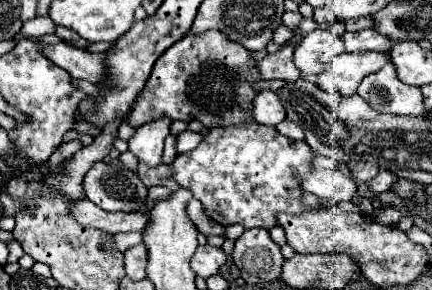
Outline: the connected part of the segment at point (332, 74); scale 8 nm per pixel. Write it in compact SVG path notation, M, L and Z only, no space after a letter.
M342 53L332 59L324 73L316 75L314 83L326 91L338 89L344 97L348 97L356 93L362 77L378 71L382 65L386 65L386 61L388 53Z

